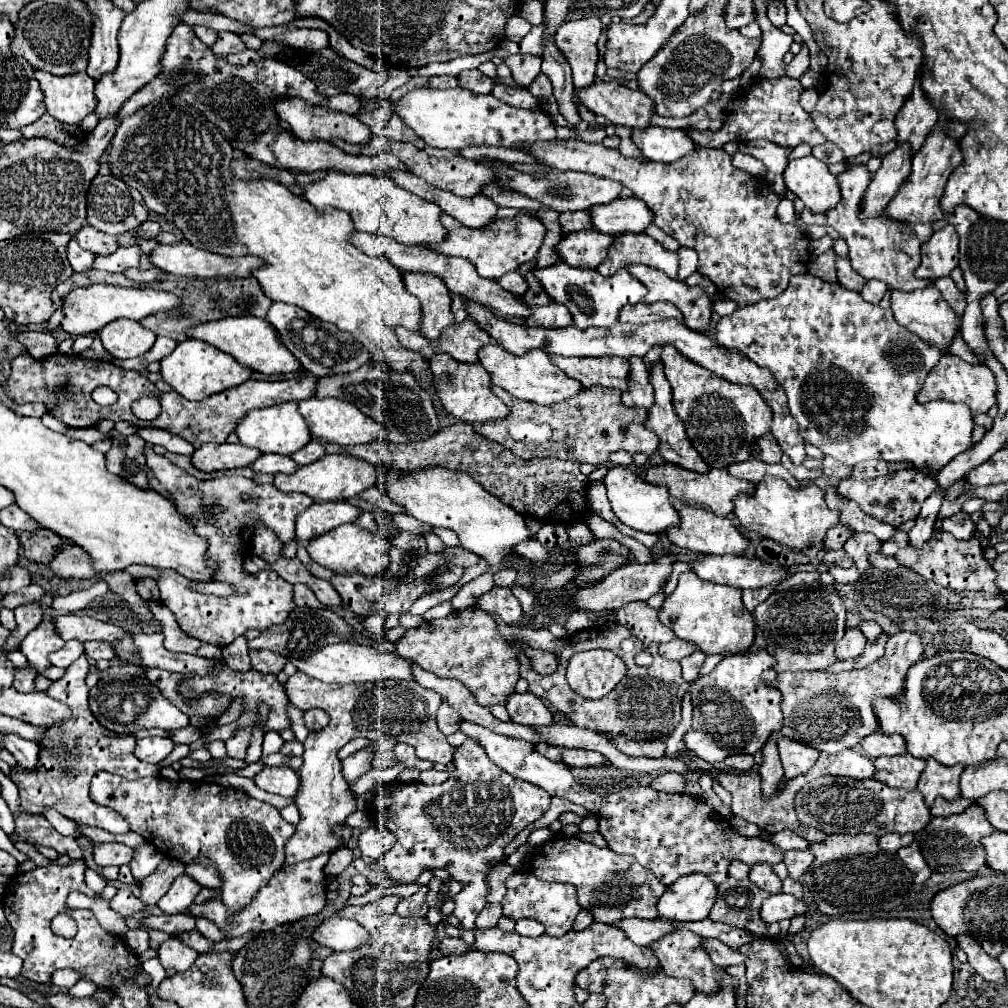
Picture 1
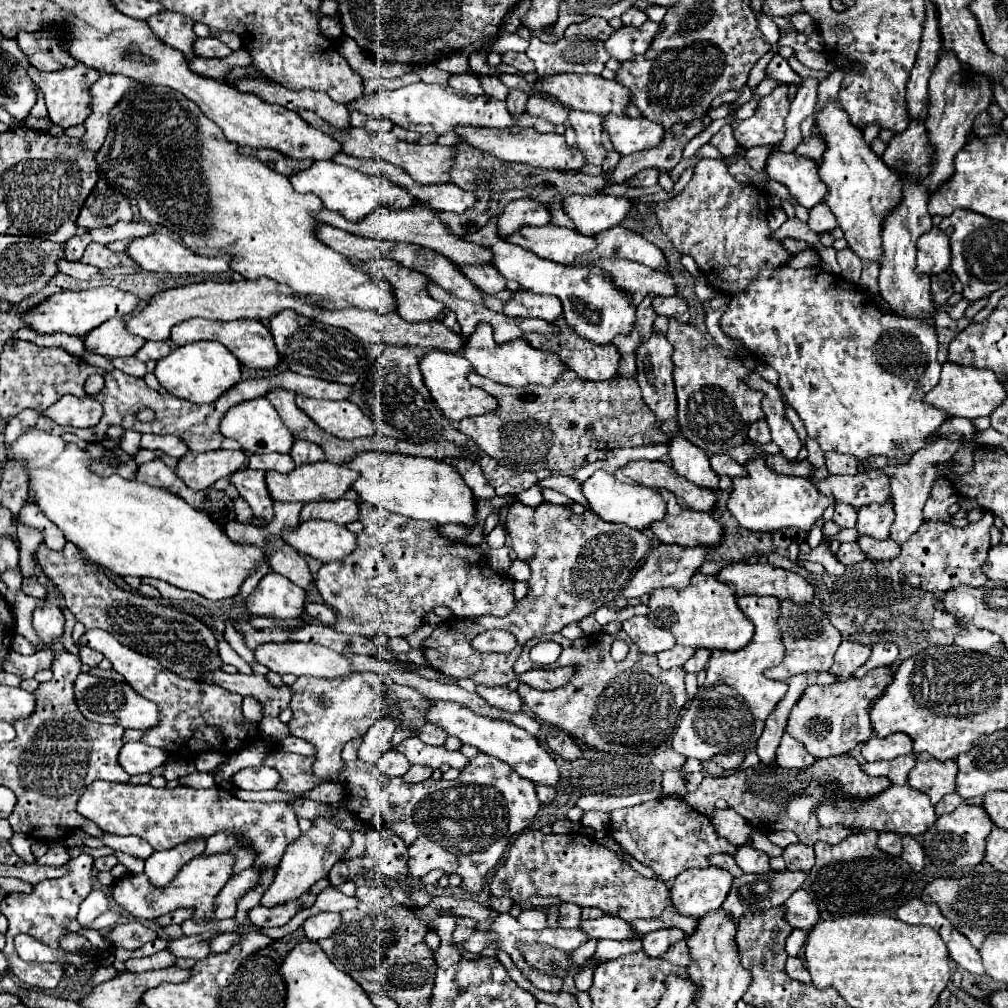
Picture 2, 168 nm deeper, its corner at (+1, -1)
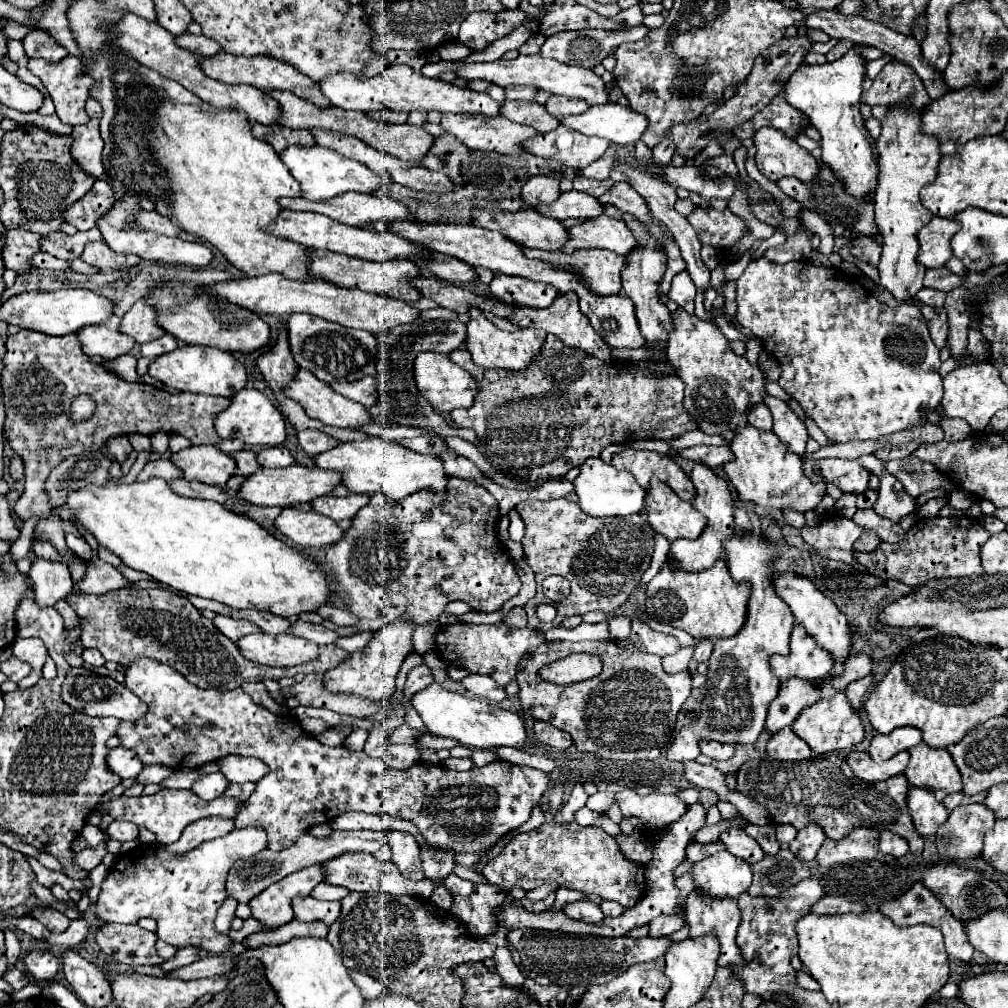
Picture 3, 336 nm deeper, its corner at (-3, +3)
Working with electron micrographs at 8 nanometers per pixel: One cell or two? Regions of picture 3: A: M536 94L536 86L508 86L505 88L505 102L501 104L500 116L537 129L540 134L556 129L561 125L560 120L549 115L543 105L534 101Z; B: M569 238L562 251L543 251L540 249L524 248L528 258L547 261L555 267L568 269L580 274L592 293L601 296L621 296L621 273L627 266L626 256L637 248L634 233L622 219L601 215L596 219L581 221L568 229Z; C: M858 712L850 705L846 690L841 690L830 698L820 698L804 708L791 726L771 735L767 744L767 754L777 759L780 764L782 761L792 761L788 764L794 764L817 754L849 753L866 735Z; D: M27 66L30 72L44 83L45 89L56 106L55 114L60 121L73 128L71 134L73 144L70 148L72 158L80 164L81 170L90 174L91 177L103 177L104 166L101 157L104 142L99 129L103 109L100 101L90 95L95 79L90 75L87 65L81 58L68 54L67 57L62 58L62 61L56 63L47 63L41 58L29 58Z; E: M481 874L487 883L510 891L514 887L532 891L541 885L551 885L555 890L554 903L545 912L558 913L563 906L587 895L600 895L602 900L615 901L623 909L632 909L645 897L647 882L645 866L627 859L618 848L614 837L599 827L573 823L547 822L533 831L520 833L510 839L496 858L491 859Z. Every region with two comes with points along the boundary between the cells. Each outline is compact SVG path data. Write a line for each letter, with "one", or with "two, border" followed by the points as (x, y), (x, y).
A: two, border (505, 100), (519, 99), (533, 100)
B: two, border (561, 251), (571, 253), (582, 248), (603, 248), (625, 256)
C: two, border (791, 726), (807, 744), (812, 754)
D: two, border (91, 96), (84, 103), (84, 110), (88, 120), (85, 123), (77, 124), (73, 128)
E: two, border (557, 888), (559, 886), (566, 886), (579, 890), (586, 895)

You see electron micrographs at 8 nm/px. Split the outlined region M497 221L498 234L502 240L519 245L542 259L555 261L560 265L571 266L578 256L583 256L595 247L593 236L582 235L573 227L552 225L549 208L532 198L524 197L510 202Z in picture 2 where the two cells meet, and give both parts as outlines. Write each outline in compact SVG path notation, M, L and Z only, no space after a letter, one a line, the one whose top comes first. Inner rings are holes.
M532 198L515 199L505 207L498 221L498 234L505 240L508 234L516 232L520 226L541 226L550 222L549 208Z
M547 223L541 226L524 225L506 236L505 241L519 245L534 255L560 265L571 266L578 256L595 247L593 236L582 235L577 229Z

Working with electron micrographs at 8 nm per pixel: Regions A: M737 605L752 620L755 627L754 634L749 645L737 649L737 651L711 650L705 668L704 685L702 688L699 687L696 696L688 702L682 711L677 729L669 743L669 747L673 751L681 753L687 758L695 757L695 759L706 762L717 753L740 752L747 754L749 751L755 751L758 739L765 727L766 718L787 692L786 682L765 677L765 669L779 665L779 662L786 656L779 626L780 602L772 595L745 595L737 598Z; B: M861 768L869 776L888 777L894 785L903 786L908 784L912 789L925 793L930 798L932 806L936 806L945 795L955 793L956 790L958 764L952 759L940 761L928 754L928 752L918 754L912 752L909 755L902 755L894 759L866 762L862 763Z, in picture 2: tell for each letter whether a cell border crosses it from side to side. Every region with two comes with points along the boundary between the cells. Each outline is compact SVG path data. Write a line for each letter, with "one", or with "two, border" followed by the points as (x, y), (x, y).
A: one
B: two, border (915, 754), (915, 763), (907, 773), (907, 783)

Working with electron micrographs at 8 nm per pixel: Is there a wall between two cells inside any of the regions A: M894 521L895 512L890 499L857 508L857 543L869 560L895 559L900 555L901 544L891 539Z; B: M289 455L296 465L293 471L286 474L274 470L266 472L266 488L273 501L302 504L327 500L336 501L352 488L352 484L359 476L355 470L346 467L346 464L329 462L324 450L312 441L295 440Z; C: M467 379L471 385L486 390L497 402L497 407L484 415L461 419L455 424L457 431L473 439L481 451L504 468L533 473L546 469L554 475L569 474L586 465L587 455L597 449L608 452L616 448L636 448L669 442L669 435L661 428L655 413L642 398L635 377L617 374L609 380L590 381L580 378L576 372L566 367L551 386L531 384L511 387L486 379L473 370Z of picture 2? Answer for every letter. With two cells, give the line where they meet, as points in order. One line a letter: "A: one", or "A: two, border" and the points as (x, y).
A: two, border (859, 535), (866, 533), (879, 539), (890, 538)
B: two, border (326, 460), (304, 462), (296, 466)
C: one

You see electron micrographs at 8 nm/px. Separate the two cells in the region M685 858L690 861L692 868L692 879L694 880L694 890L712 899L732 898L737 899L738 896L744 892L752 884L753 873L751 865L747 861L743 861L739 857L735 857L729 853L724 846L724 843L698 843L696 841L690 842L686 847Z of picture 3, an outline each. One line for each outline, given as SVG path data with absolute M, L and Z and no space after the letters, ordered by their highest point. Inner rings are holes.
M696 841L690 842L688 847L686 847L685 858L690 861L690 863L696 863L697 861L703 861L705 857L709 857L719 851L724 851L726 848L724 843L698 843Z
M719 851L703 861L697 861L690 868L694 890L712 899L737 899L752 884L751 865L729 853Z

